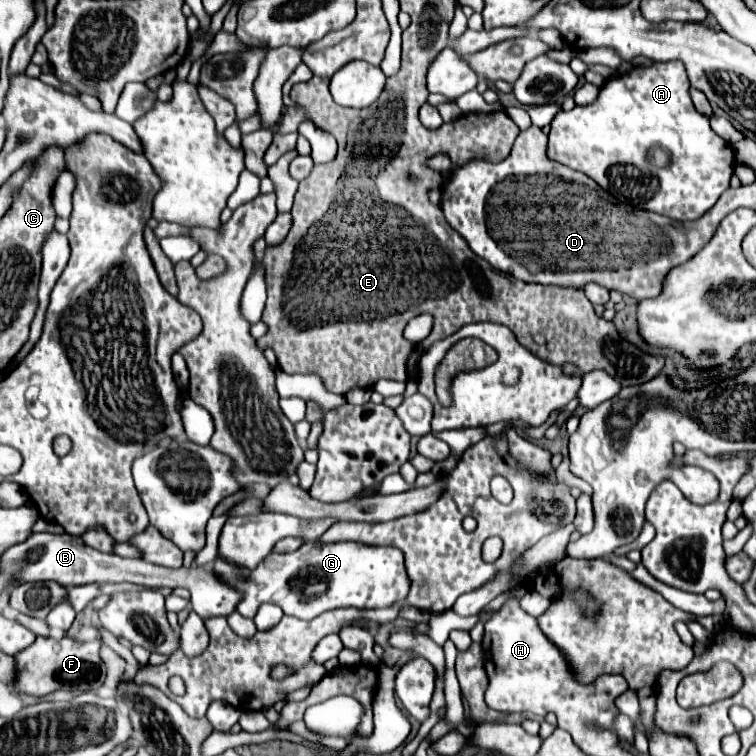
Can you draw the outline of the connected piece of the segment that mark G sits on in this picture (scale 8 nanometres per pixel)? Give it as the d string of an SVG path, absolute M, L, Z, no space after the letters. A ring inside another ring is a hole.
M306 541L292 553L270 553L252 571L216 559L214 571L226 583L244 593L244 601L238 605L238 613L248 619L252 619L264 603L276 603L282 607L284 615L292 615L304 621L310 621L332 609L386 609L404 601L410 591L404 553L398 547L376 547L356 541Z

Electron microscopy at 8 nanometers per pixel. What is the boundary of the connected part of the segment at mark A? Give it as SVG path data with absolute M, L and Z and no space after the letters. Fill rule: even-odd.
M666 61L666 63L652 63L650 67L634 67L632 71L624 73L624 75L618 75L618 77L612 77L604 83L602 91L600 91L600 97L590 103L590 105L584 105L584 107L574 107L572 111L560 111L554 121L552 121L552 129L550 129L550 141L548 141L548 155L554 159L554 161L560 161L562 165L568 165L576 171L582 171L586 173L588 177L592 177L596 183L602 185L602 189L608 189L608 193L612 193L618 201L624 201L626 205L636 205L640 209L648 209L648 211L654 211L654 213L660 213L660 215L666 215L674 221L692 221L692 219L698 219L702 217L710 207L714 207L714 203L718 201L718 197L730 187L730 177L734 173L734 151L728 143L728 159L726 159L726 141L722 137L718 137L712 129L710 129L710 121L706 115L698 113L690 101L690 95L688 95L688 89L690 89L690 81L688 81L688 75L684 71L684 63L682 61ZM652 147L662 147L664 151L670 153L670 163L666 167L656 167L656 165L650 165L648 163L648 151Z

